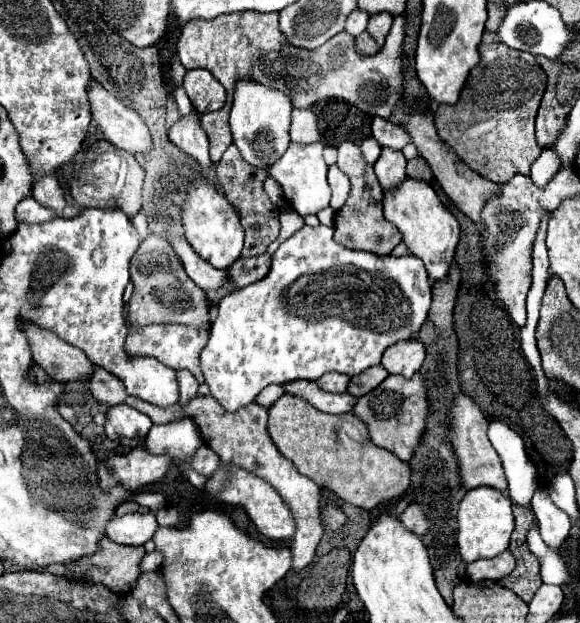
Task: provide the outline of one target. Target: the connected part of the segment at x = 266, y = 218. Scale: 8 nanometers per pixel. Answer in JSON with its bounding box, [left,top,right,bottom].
[217,144,279,256]

